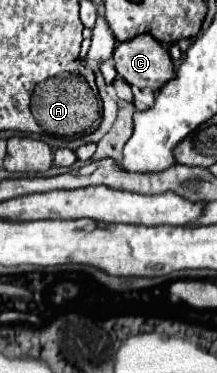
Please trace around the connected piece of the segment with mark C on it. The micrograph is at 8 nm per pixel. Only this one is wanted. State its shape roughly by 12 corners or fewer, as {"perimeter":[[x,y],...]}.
{"perimeter":[[137,35],[113,51],[117,73],[139,89],[175,75],[167,49]]}

